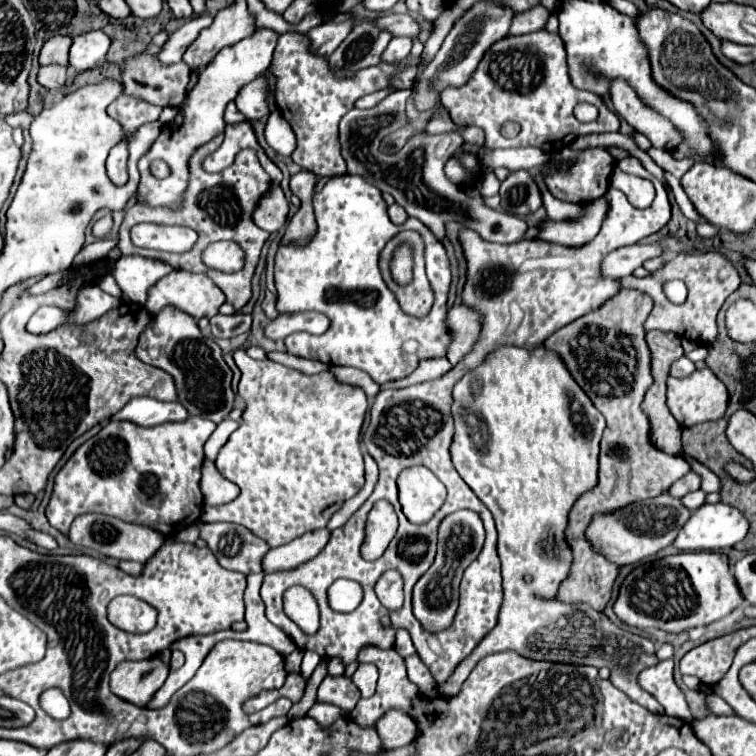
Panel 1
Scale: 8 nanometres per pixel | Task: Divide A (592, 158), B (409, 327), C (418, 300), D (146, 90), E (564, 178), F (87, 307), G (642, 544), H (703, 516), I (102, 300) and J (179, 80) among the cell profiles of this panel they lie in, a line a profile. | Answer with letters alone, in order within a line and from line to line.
A E
B
C
D J
F I
G
H

